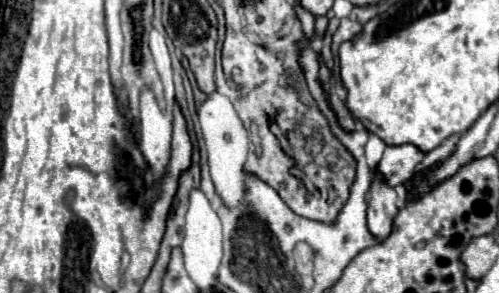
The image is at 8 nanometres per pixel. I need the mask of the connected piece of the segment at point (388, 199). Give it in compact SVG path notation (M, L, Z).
M378 174L372 184L372 200L368 206L368 230L376 242L384 242L392 232L392 222L398 214L398 194L394 188L388 188Z

